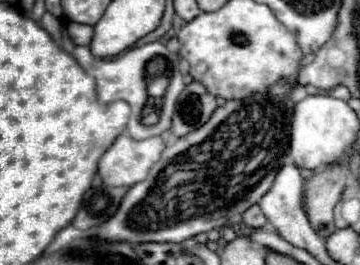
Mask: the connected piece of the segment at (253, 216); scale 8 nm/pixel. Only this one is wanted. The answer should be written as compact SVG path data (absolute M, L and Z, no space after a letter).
M254 204L254 206L250 206L244 214L242 214L242 222L246 224L246 226L252 226L252 228L262 228L262 226L266 226L266 218L264 218L264 214L262 214L262 210L258 208L258 204Z

